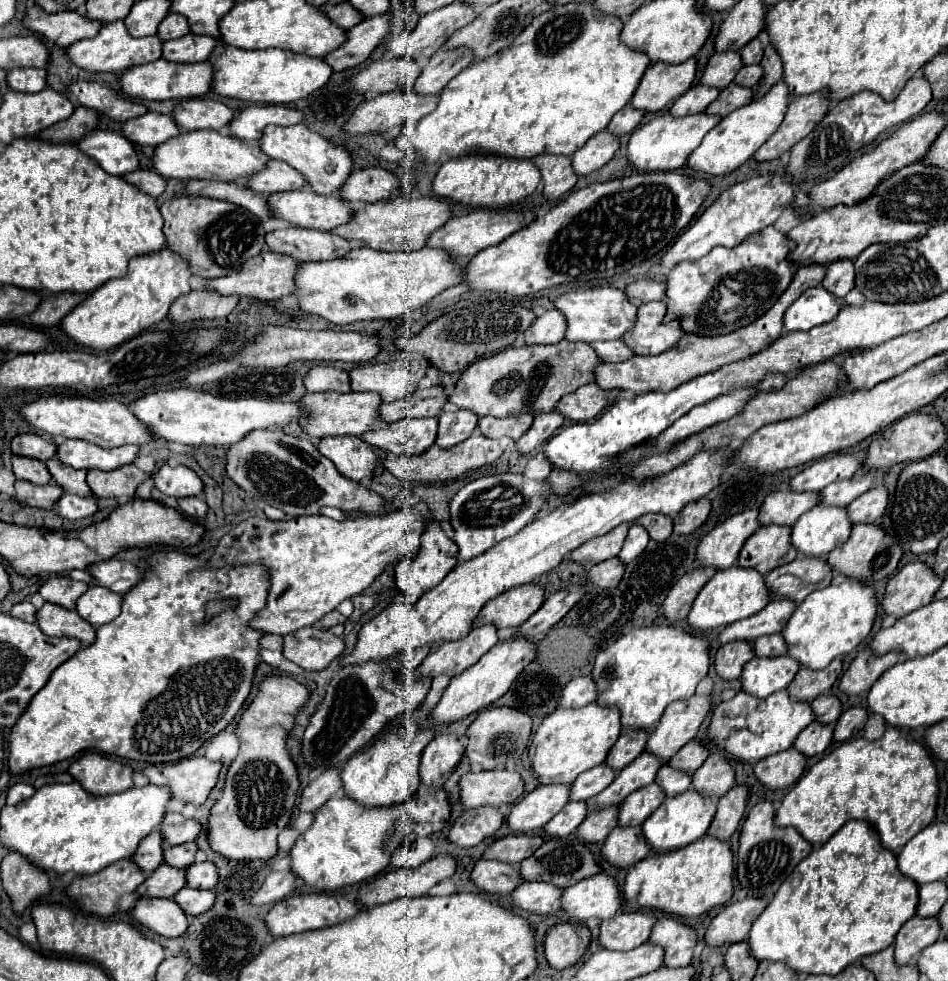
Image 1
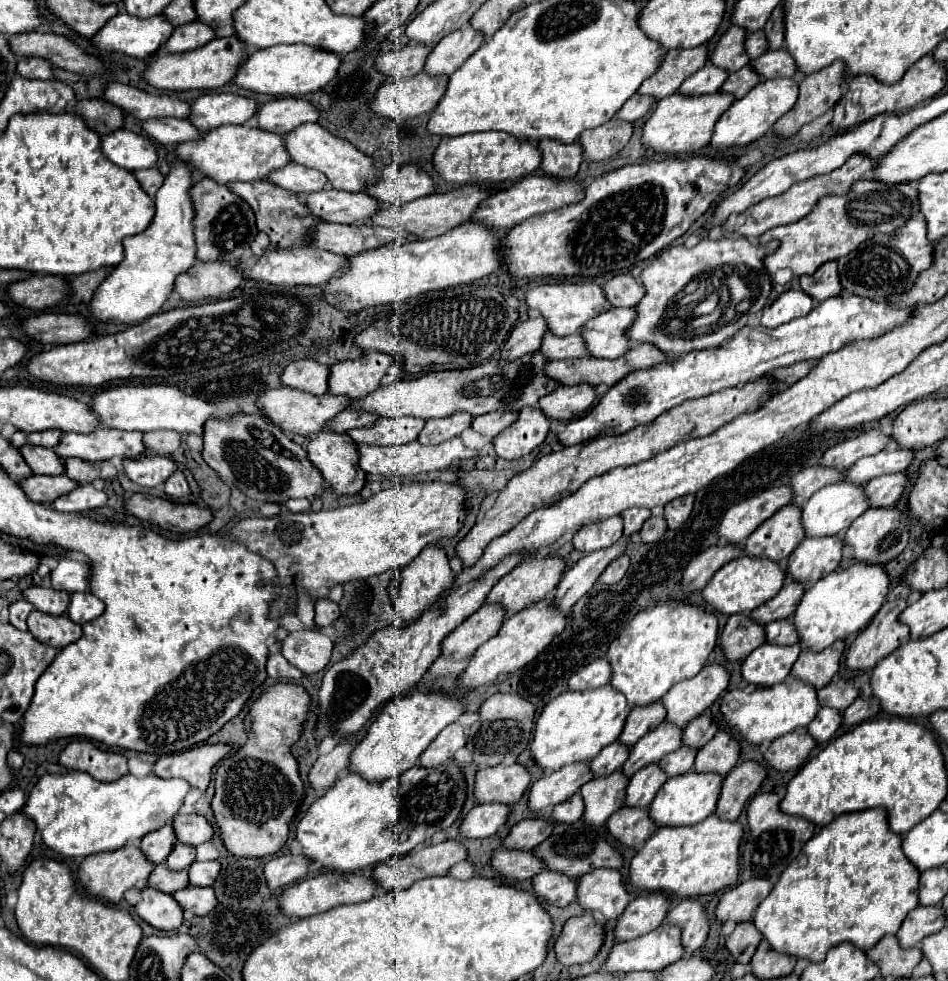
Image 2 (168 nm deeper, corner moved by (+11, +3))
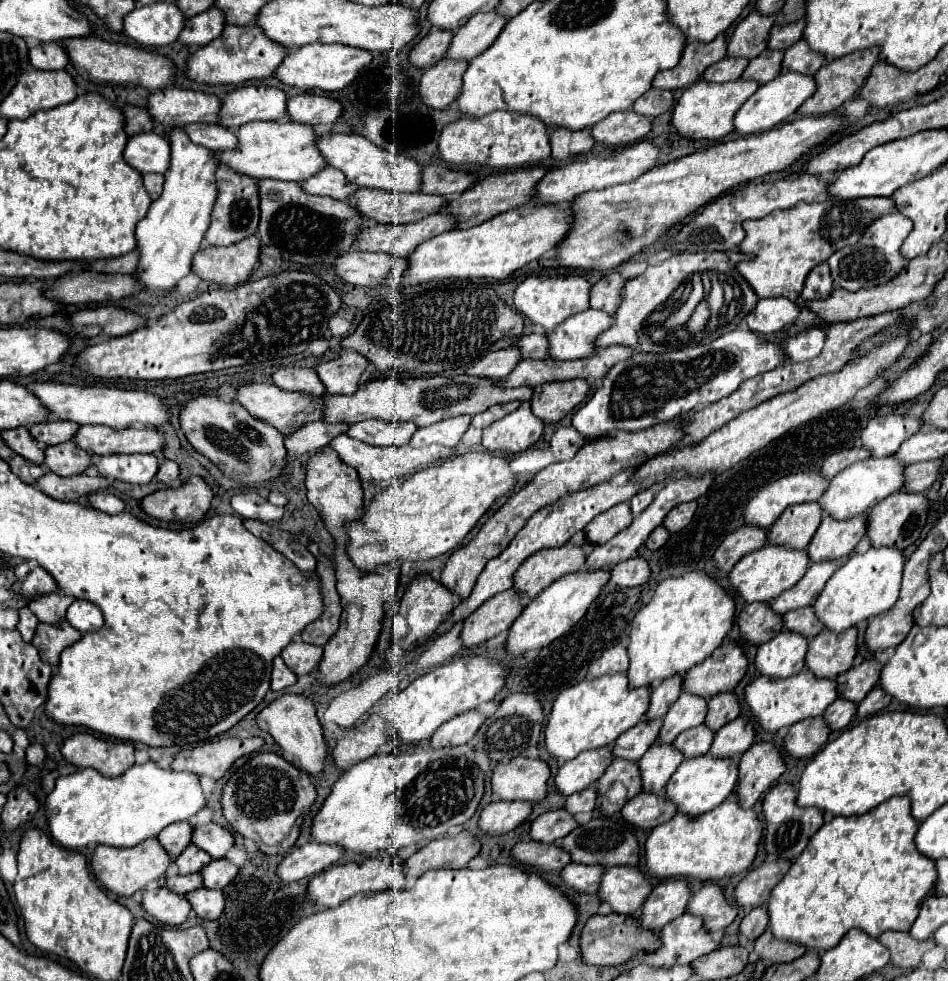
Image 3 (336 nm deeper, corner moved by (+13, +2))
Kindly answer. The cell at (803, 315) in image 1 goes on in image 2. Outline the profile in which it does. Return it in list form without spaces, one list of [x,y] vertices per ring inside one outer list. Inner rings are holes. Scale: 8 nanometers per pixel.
[[[790,289],[782,295],[778,295],[778,299],[770,305],[766,305],[762,309],[762,319],[760,323],[764,327],[778,327],[778,325],[784,325],[788,323],[790,319],[796,319],[796,317],[802,317],[802,315],[808,315],[814,307],[814,301],[800,289]]]

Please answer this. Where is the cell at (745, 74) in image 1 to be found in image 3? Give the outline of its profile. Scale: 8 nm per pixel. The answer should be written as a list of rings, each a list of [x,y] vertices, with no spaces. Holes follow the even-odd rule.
[[[804,40],[792,44],[792,48],[784,50],[784,60],[782,60],[782,70],[784,72],[800,72],[806,76],[812,76],[818,72],[818,68],[824,64],[826,60],[812,52],[808,48],[808,44]]]

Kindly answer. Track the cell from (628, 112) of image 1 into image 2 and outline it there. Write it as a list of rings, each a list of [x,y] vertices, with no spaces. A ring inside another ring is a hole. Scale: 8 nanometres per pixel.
[[[638,93],[638,95],[630,97],[630,99],[624,103],[622,111],[618,111],[616,117],[624,119],[624,121],[636,121],[636,119],[644,117],[644,115],[652,109],[654,103],[656,103],[656,97],[654,97],[654,95],[640,95],[640,93]]]

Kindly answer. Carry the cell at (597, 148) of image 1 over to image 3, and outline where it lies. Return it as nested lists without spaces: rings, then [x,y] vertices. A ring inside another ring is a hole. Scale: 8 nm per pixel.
[[[628,110],[628,112],[614,112],[612,116],[596,124],[596,128],[592,128],[592,138],[598,144],[618,148],[642,140],[648,134],[648,130],[650,130],[650,118]]]

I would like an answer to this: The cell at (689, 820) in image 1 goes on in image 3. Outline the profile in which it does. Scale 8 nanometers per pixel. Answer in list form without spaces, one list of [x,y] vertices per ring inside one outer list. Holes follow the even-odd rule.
[[[704,754],[698,758],[688,758],[678,766],[678,770],[668,780],[664,798],[670,800],[672,804],[676,804],[678,812],[682,812],[684,816],[696,818],[696,816],[702,816],[706,812],[714,810],[716,806],[720,806],[726,800],[726,796],[734,788],[736,776],[738,776],[738,764],[734,760],[712,758],[710,754]]]

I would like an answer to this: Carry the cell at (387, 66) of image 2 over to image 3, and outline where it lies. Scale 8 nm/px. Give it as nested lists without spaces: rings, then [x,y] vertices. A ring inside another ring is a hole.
[[[432,30],[430,34],[426,34],[408,54],[408,60],[414,68],[428,68],[434,66],[440,58],[444,58],[448,44],[452,40],[452,32],[448,30]]]

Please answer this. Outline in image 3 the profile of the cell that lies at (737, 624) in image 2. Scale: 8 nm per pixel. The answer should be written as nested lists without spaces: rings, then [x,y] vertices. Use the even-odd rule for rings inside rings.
[[[746,604],[742,612],[738,614],[738,638],[728,636],[730,640],[742,642],[742,644],[764,644],[770,638],[774,638],[778,632],[782,632],[782,618],[780,614],[774,614],[770,610],[770,604]]]

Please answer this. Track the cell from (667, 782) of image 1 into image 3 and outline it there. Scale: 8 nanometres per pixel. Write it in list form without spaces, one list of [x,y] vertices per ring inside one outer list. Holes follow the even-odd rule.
[[[704,724],[702,726],[696,726],[696,728],[690,728],[690,730],[684,730],[674,742],[672,746],[676,750],[680,750],[684,754],[684,758],[696,758],[696,756],[702,756],[710,750],[710,744],[714,740],[714,732],[710,732]]]

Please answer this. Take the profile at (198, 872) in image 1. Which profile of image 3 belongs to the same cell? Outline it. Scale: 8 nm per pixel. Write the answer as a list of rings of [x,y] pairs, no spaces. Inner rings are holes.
[[[220,858],[220,860],[210,860],[202,870],[202,884],[204,888],[224,888],[228,882],[234,880],[234,876],[238,874],[238,866],[234,866],[230,860]]]

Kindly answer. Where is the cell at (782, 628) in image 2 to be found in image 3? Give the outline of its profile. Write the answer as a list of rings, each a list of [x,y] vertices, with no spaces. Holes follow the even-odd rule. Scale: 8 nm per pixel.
[[[812,606],[786,612],[786,614],[782,616],[782,620],[784,620],[784,630],[796,632],[796,634],[808,638],[808,640],[812,640],[814,636],[818,636],[820,630],[822,630],[822,624],[820,624],[820,620],[814,616]]]

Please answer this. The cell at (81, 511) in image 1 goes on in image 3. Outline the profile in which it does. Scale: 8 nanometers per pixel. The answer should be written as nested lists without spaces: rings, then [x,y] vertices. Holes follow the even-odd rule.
[[[96,492],[88,496],[88,504],[100,512],[106,514],[120,514],[124,510],[124,502],[120,498],[116,498],[110,492]]]

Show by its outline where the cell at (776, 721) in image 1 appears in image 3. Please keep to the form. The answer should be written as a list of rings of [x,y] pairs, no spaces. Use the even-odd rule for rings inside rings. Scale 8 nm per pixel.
[[[802,670],[796,676],[790,676],[790,678],[784,678],[784,680],[772,680],[772,678],[760,676],[744,688],[744,702],[748,704],[752,718],[760,724],[760,728],[764,732],[776,732],[780,728],[792,726],[800,720],[816,718],[836,698],[838,698],[836,682],[826,680],[826,678],[816,678],[808,670]]]

